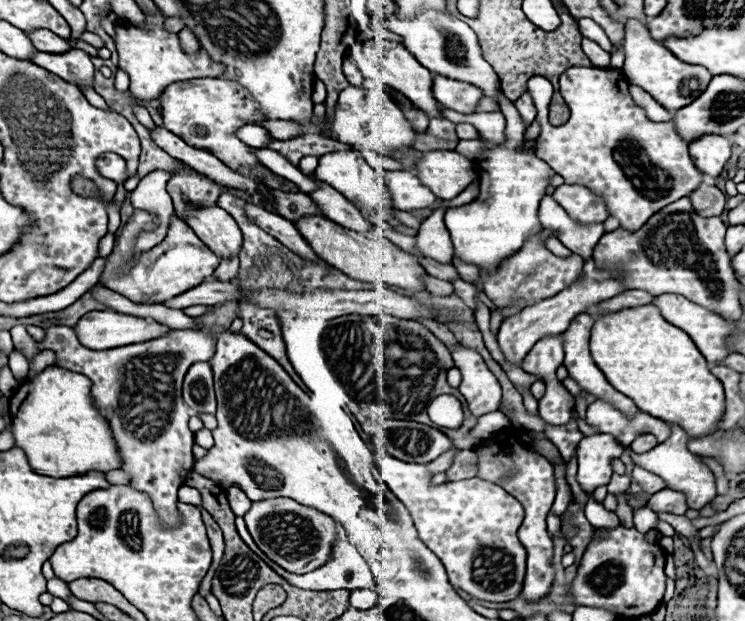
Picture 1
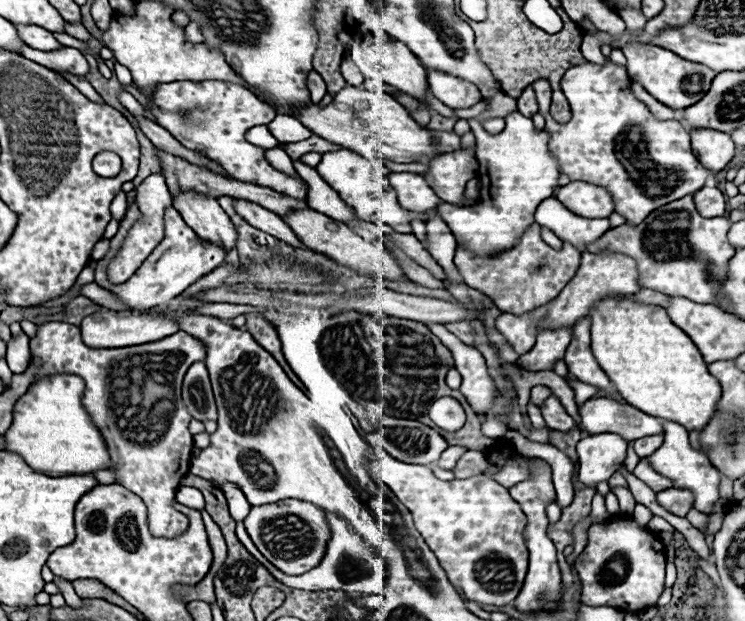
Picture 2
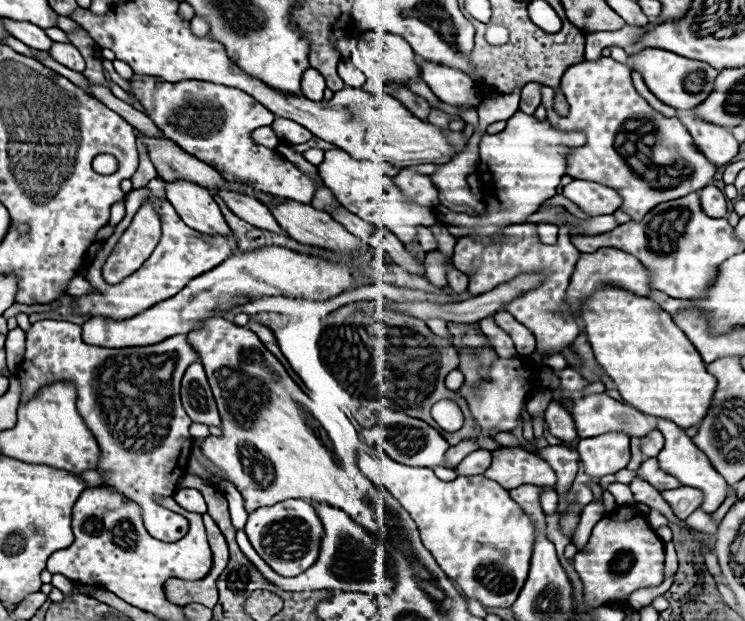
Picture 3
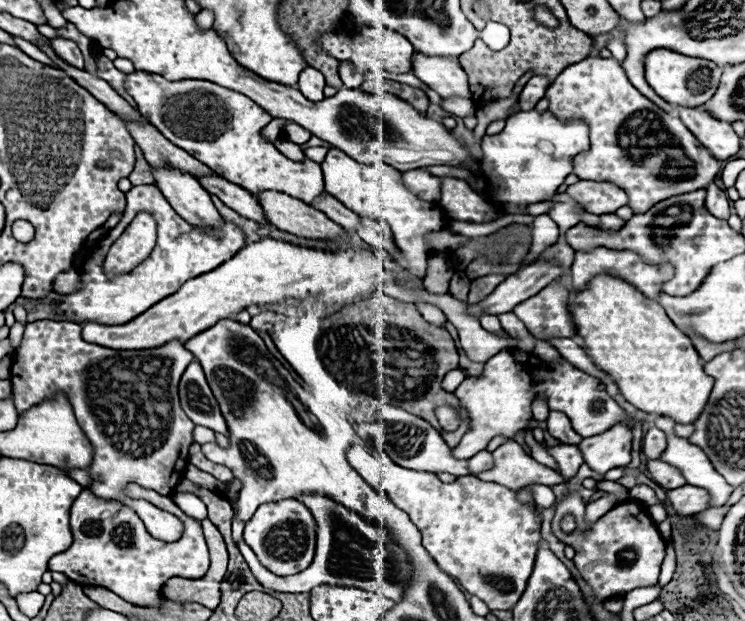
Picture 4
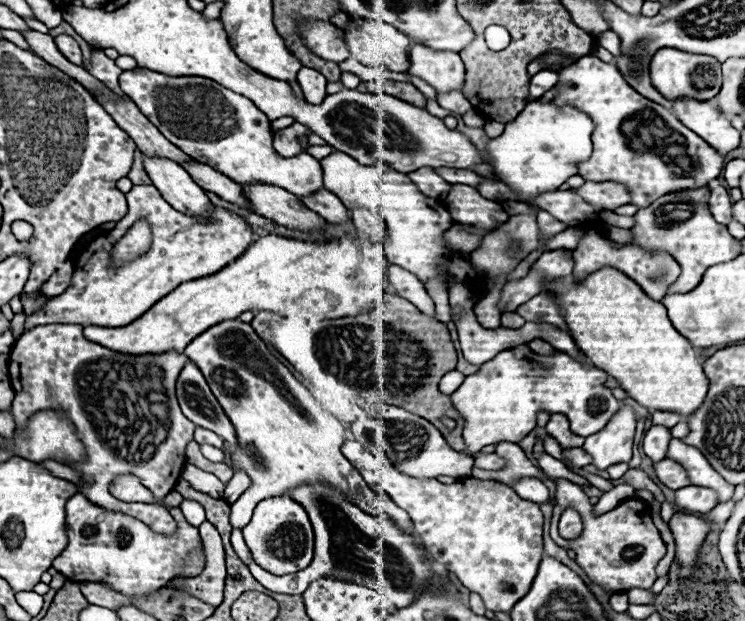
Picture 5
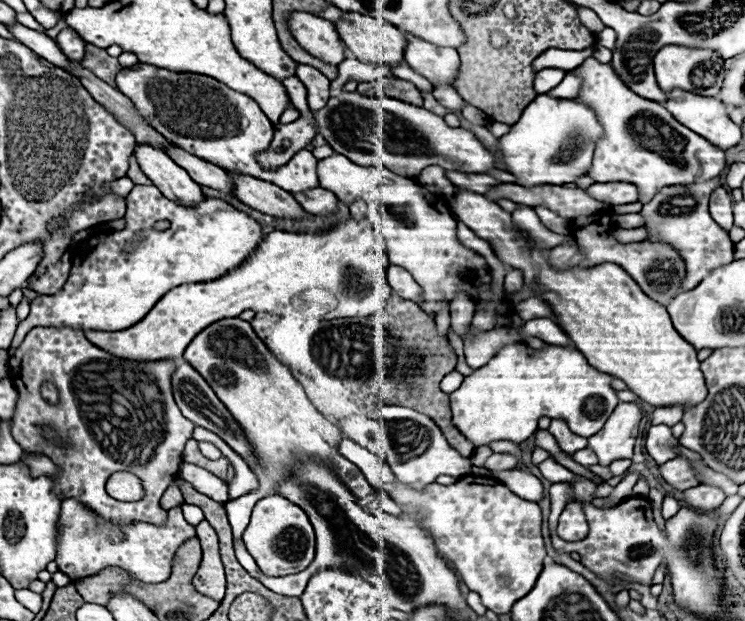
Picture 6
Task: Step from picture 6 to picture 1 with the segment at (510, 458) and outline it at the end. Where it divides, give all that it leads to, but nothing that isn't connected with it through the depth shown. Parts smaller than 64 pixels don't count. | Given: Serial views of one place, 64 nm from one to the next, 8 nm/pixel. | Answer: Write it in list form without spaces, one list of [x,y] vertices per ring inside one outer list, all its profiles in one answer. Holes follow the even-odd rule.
[[[460,450],[458,456],[454,456],[454,462],[446,474],[448,480],[474,478],[478,474],[478,454],[472,450]]]

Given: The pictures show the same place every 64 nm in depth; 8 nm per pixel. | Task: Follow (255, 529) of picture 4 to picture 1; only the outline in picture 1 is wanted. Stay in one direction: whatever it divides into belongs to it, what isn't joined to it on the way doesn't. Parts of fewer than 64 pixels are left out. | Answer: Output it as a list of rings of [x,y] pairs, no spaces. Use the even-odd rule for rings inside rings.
[[[278,498],[278,500],[262,500],[254,502],[250,512],[244,516],[246,528],[250,536],[254,538],[256,546],[276,564],[280,564],[284,570],[294,574],[306,574],[330,560],[330,550],[334,546],[336,522],[310,506],[298,504],[290,498]]]

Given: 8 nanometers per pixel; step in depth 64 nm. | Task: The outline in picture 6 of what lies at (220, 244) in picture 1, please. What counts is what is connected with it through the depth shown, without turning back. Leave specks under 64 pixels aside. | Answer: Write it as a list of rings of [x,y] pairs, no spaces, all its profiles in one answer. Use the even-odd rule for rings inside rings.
[[[136,144],[134,156],[138,158],[142,172],[166,198],[178,204],[198,204],[198,200],[204,200],[200,186],[160,148],[152,148],[150,144]]]

